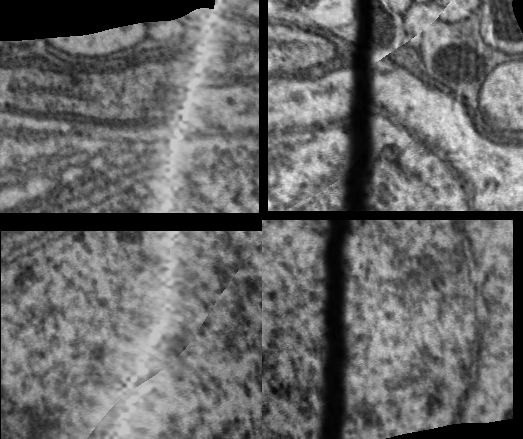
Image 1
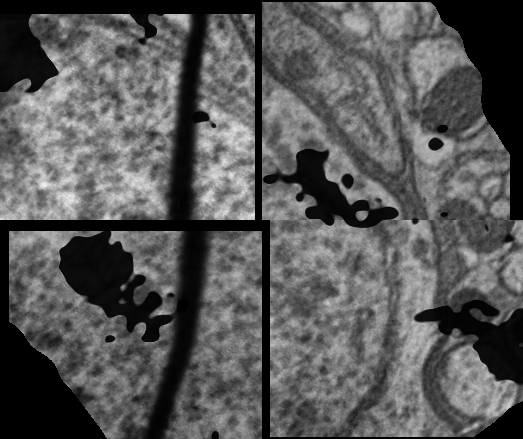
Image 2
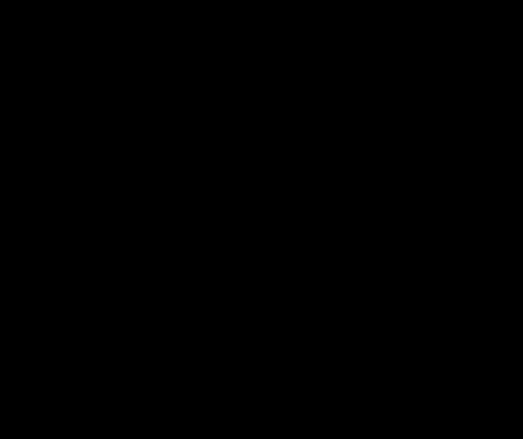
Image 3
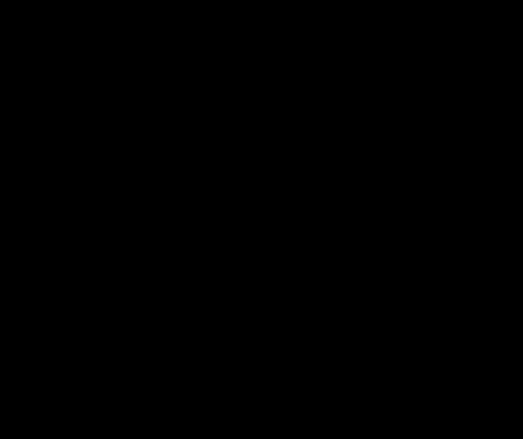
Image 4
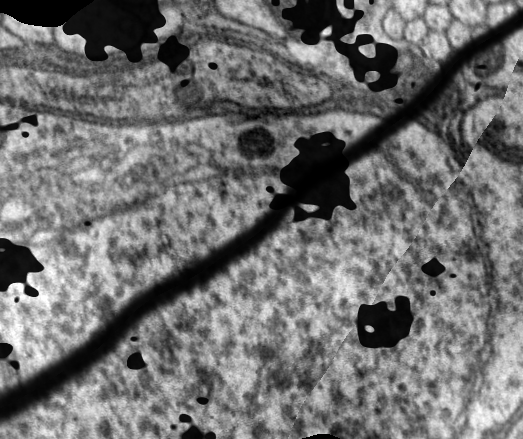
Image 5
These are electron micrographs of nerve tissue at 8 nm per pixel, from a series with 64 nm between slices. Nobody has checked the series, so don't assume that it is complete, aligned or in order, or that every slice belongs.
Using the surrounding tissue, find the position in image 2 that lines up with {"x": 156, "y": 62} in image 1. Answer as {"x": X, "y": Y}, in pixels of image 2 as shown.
{"x": 320, "y": 36}

